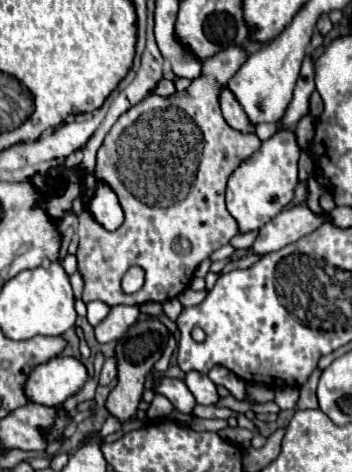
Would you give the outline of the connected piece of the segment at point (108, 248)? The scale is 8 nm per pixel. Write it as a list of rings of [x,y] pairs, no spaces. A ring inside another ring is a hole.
[[[242,47],[218,51],[214,57],[204,61],[202,77],[192,81],[188,93],[174,93],[170,97],[148,95],[144,101],[134,105],[134,109],[128,109],[106,135],[102,147],[98,149],[94,175],[98,179],[104,179],[116,191],[120,205],[124,207],[126,219],[116,231],[110,233],[104,227],[100,227],[86,211],[78,215],[76,259],[78,271],[84,279],[84,303],[100,299],[108,305],[136,305],[148,301],[164,303],[172,297],[178,297],[190,285],[200,261],[208,259],[212,251],[220,249],[234,235],[238,235],[236,221],[232,219],[224,203],[226,181],[246,157],[260,149],[260,139],[254,133],[238,133],[236,129],[230,129],[230,125],[224,121],[220,113],[218,93],[244,61],[246,53],[242,51]],[[132,265],[140,265],[146,271],[146,283],[140,291],[126,295],[122,293],[120,281]]]

